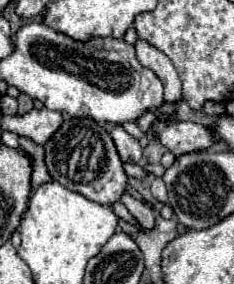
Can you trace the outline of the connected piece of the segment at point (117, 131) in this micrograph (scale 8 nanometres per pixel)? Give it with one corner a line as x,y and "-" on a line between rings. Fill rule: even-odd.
121,125
111,131
111,137
115,141
115,147
117,147
123,163
137,163
141,159
143,149
141,149
139,141
135,137
131,137
127,131
123,131

